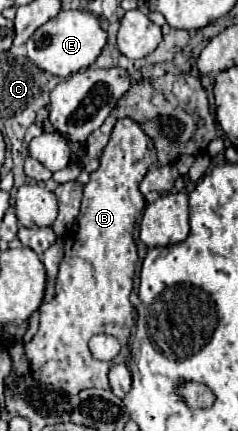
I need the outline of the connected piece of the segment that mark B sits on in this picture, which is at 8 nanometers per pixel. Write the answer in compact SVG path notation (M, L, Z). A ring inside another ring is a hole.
M120 118L114 124L112 136L102 150L100 166L96 172L90 174L90 182L84 186L84 198L80 206L80 214L76 218L76 232L72 232L74 240L66 242L64 258L58 266L56 278L56 294L50 302L42 302L40 306L40 328L34 338L24 344L26 358L30 362L30 374L38 382L46 384L60 384L70 394L76 394L84 388L104 388L108 390L108 370L114 364L120 364L128 358L128 336L134 326L134 306L130 304L130 292L134 282L134 268L138 262L138 250L134 242L134 224L136 218L142 214L146 200L138 190L148 168L156 164L156 148L152 140L144 134L144 130L130 118ZM94 334L112 334L120 340L122 350L112 362L96 360L88 350L88 340Z

